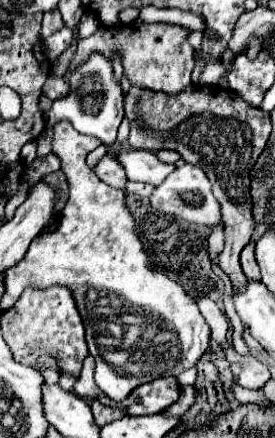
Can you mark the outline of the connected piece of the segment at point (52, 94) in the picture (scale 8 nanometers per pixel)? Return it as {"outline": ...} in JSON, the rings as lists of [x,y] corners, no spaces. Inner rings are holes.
{"outline":[[[49,76],[47,82],[45,82],[45,86],[43,86],[43,92],[45,92],[51,100],[55,100],[55,98],[59,98],[59,96],[65,96],[67,90],[69,90],[69,86],[67,86],[67,80],[65,80],[65,78],[53,78],[53,76]]]}

